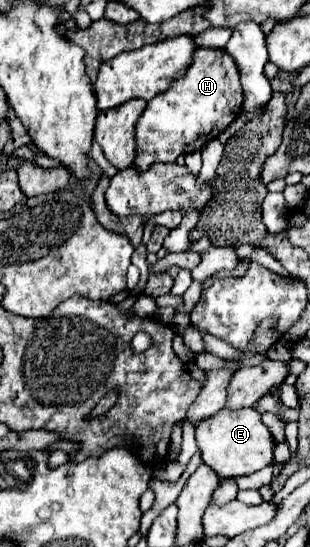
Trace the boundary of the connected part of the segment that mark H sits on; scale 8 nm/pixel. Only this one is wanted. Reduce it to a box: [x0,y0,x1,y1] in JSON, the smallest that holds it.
[137,48,243,170]

